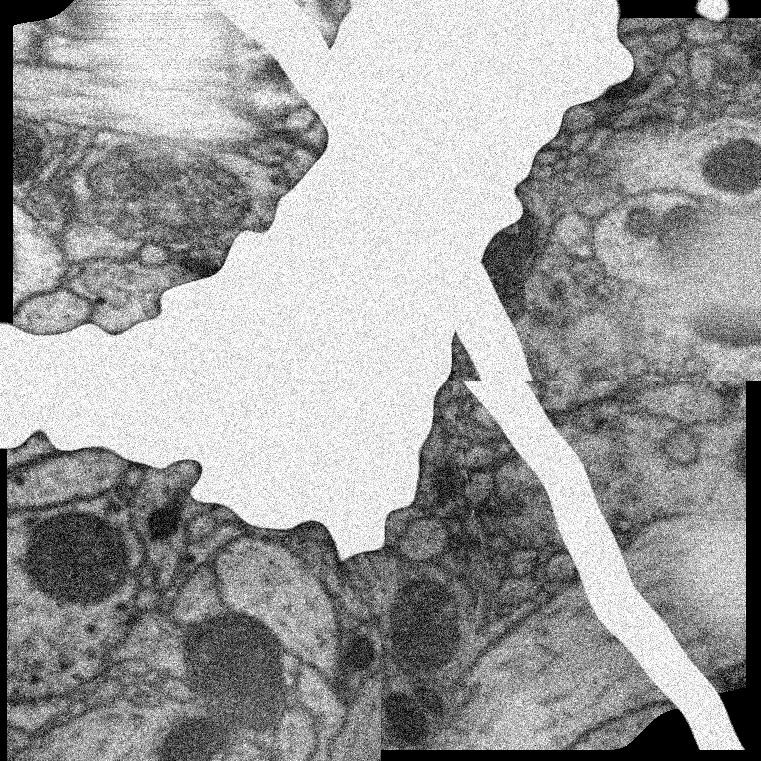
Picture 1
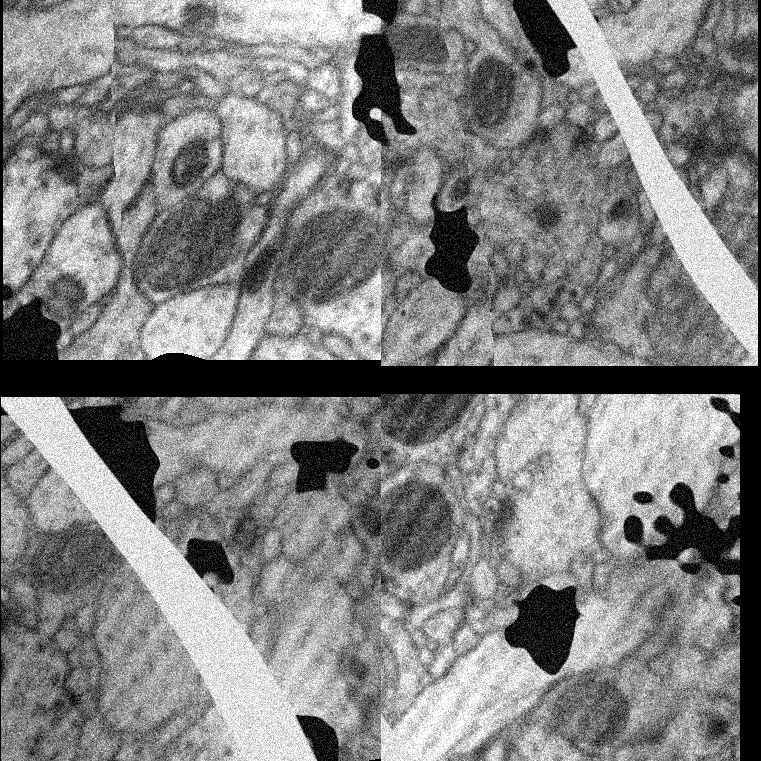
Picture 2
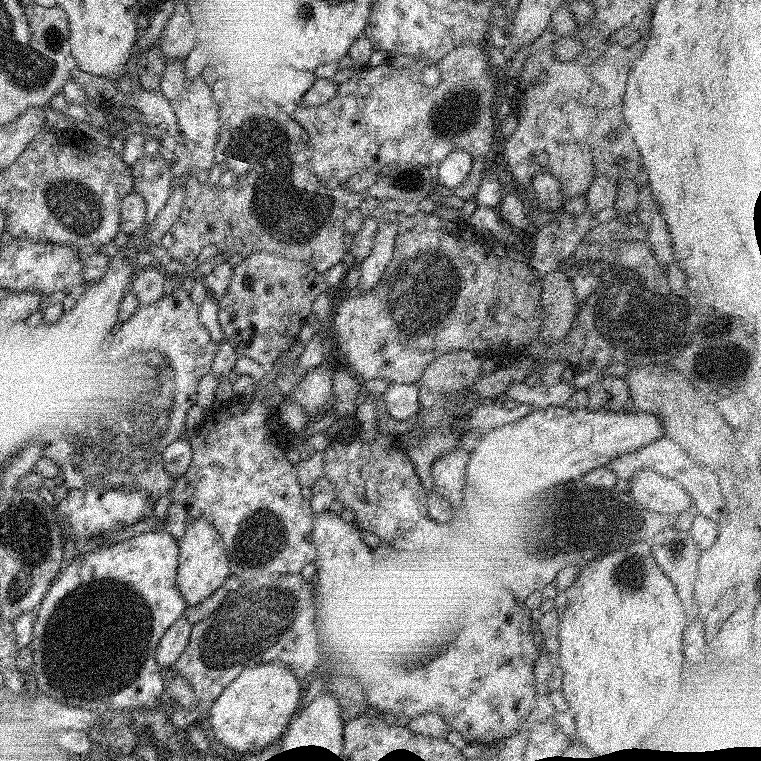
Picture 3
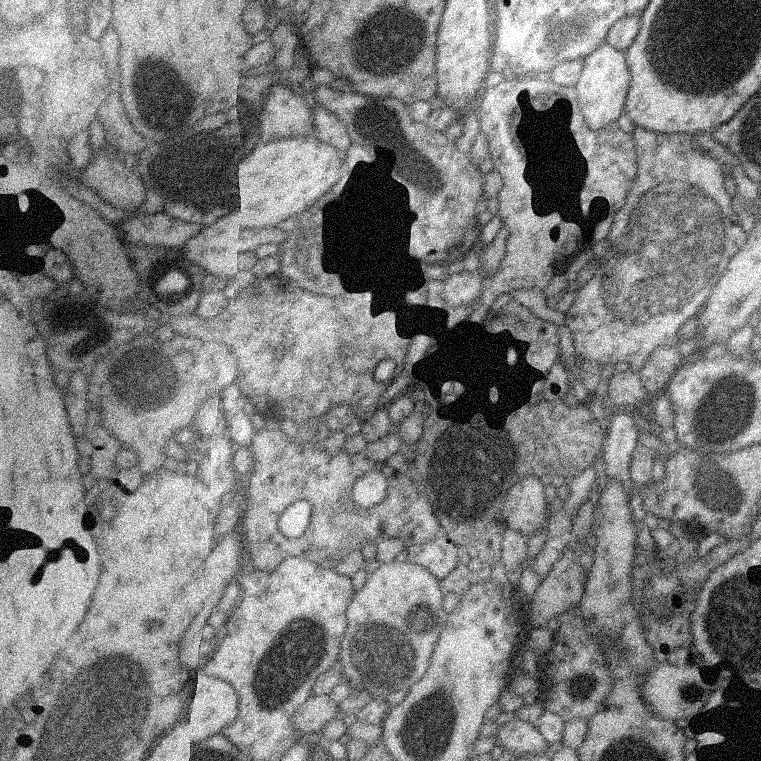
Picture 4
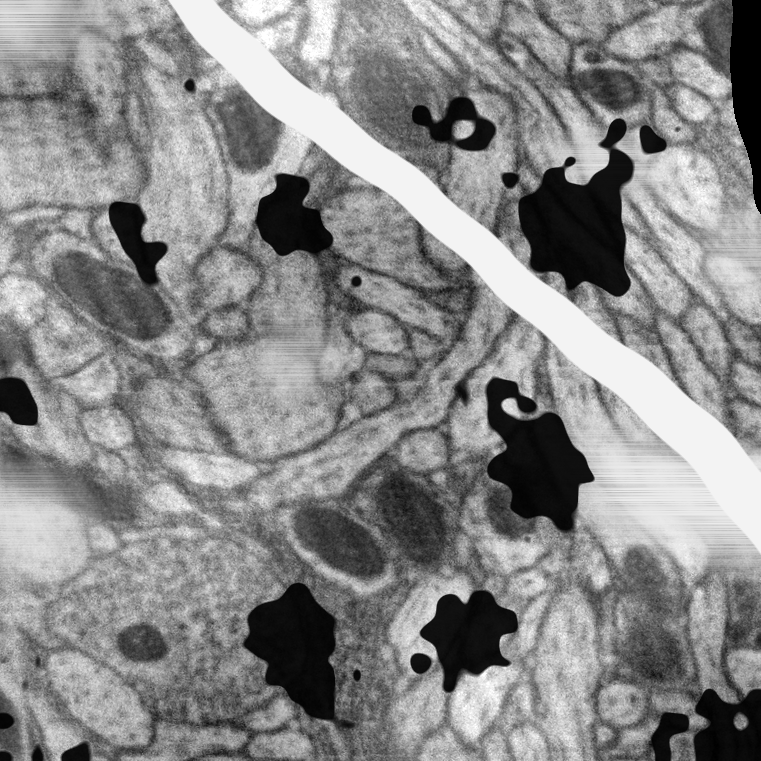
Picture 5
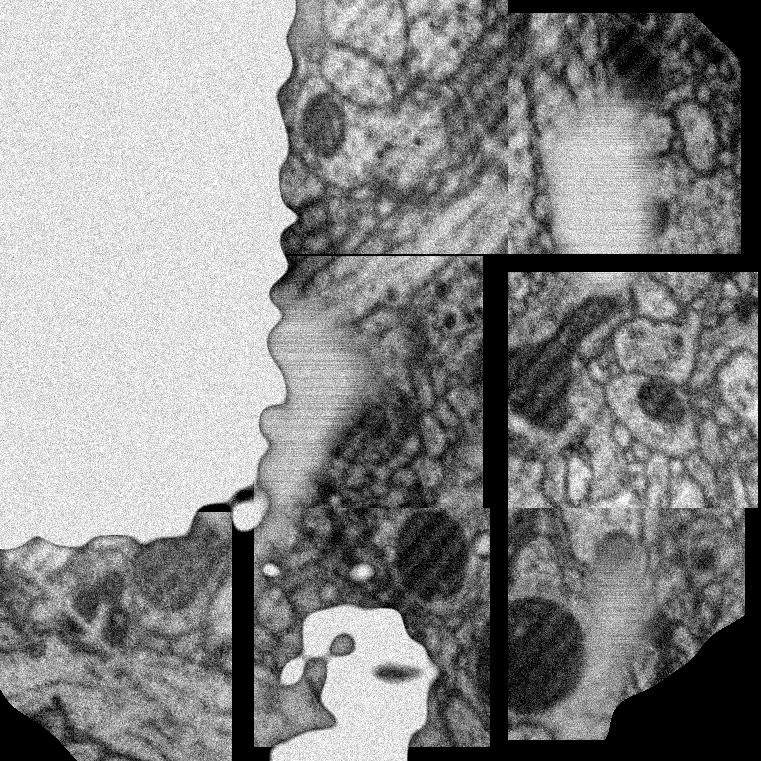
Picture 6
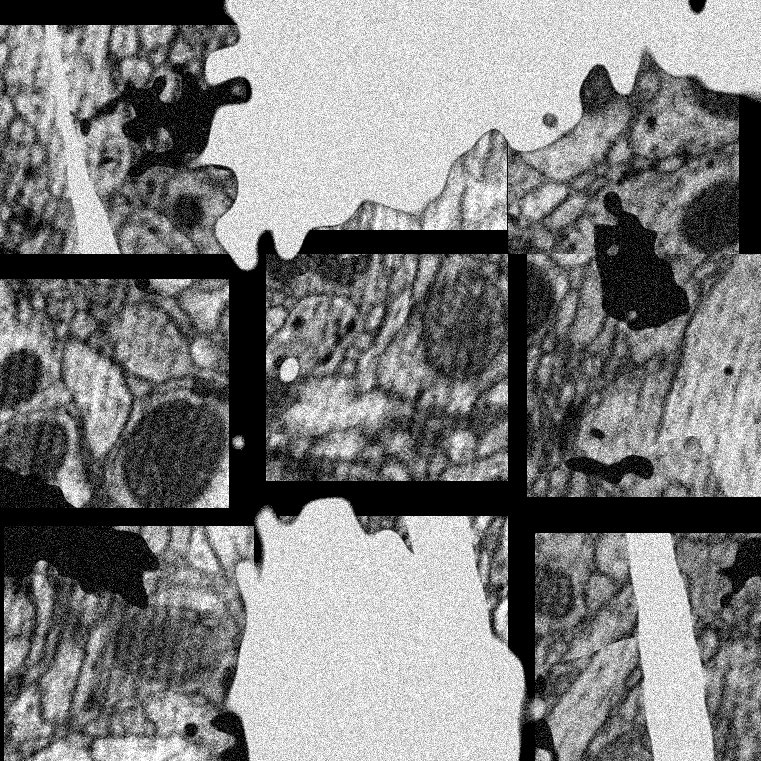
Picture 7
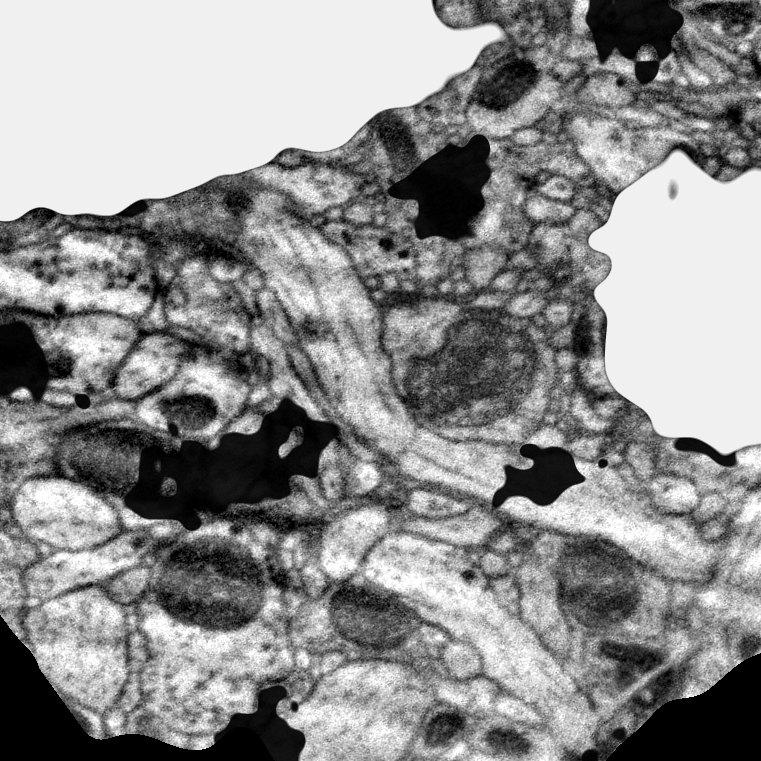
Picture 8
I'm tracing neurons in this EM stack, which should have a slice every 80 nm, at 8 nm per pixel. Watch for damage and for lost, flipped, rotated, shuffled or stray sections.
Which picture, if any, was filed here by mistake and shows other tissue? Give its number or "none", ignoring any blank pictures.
5

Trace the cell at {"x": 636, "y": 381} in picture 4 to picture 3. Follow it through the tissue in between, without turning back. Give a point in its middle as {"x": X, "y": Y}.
{"x": 150, "y": 286}

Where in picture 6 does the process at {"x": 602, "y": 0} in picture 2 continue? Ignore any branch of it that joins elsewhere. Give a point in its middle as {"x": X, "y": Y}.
{"x": 687, "y": 505}

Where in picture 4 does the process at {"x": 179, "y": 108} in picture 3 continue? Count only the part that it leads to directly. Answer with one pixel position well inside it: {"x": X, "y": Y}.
{"x": 525, "y": 510}

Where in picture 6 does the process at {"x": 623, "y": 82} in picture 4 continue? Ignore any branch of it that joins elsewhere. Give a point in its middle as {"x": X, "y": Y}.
{"x": 355, "y": 76}

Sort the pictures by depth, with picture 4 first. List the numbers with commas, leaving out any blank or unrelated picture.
4, 1, 3, 7, 6, 8, 2

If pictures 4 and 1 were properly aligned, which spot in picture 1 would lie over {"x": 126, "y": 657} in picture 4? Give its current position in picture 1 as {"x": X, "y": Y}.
{"x": 721, "y": 460}

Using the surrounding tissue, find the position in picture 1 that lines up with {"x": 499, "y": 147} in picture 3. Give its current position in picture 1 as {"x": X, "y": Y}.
{"x": 565, "y": 422}

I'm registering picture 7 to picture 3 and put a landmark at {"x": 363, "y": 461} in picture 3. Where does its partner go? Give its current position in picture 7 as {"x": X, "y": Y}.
{"x": 115, "y": 302}

